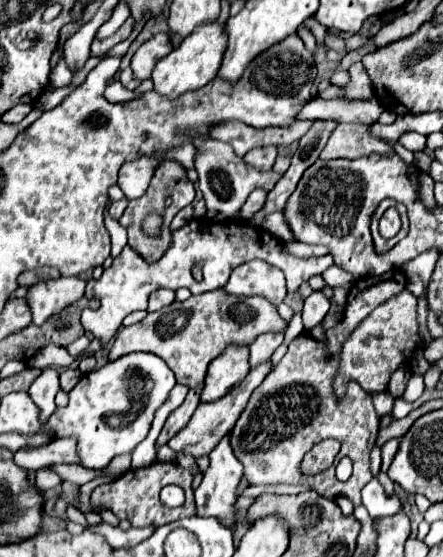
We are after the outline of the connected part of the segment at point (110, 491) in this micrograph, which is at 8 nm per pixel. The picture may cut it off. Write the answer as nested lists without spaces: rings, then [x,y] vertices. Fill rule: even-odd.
[[[153,462],[145,468],[137,468],[137,470],[127,470],[119,480],[115,480],[113,484],[103,484],[99,488],[93,490],[91,494],[91,506],[93,512],[97,512],[99,506],[107,506],[113,510],[113,514],[123,520],[127,518],[131,522],[131,526],[135,528],[143,528],[143,526],[163,526],[167,522],[185,518],[185,516],[195,516],[195,500],[193,500],[193,490],[191,490],[191,482],[193,482],[193,470],[181,468],[179,464],[163,464],[163,462]],[[169,484],[177,484],[183,488],[185,492],[185,504],[179,508],[167,508],[161,504],[159,500],[159,492],[163,486]]]

